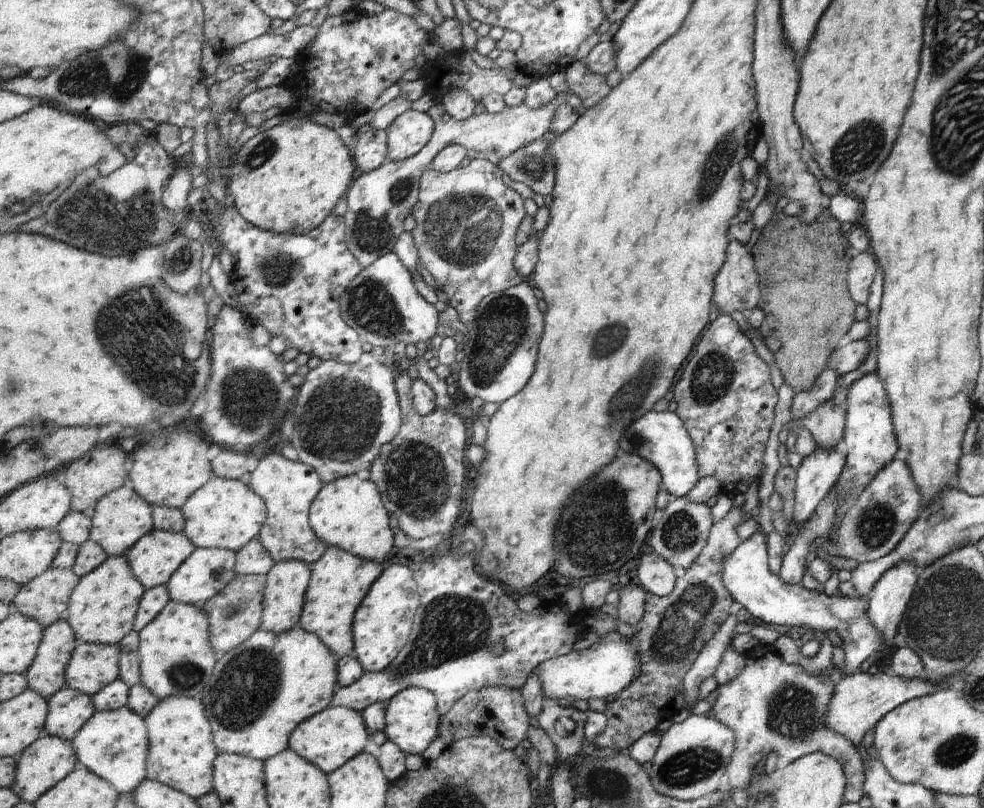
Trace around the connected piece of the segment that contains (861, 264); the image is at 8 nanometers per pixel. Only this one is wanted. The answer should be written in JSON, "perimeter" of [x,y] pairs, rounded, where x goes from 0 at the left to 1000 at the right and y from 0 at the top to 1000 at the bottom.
{"perimeter":[[[884,311],[867,313],[862,327],[860,355],[870,377],[878,377],[881,374],[884,351],[891,333],[892,325]]]}

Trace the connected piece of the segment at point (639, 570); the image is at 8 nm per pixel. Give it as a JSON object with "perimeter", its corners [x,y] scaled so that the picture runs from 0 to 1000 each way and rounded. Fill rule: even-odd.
{"perimeter":[[[666,683],[651,691],[646,703],[646,713],[652,726],[671,739],[684,735],[688,723],[685,700]]]}

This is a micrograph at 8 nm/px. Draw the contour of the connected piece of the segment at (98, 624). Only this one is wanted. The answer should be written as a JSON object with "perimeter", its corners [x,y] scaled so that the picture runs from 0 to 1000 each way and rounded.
{"perimeter":[[[113,688],[92,710],[81,717],[71,740],[67,766],[84,796],[121,797],[136,780],[148,728],[134,707],[128,688]]]}

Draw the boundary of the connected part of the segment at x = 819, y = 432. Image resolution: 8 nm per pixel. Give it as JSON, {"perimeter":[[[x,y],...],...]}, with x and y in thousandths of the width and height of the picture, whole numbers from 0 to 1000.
{"perimeter":[[[846,494],[834,498],[828,507],[824,507],[820,515],[803,526],[814,528],[822,535],[829,550],[836,557],[845,557],[855,547],[858,532],[858,507]]]}

